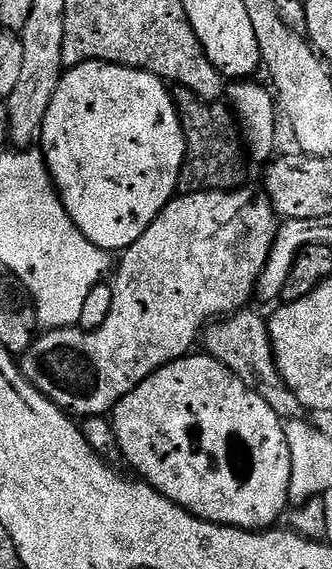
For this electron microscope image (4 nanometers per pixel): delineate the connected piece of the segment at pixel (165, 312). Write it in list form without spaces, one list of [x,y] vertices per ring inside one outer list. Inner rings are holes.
[[[238,186],[230,191],[187,192],[171,199],[161,210],[161,214],[151,223],[149,230],[145,230],[145,234],[141,234],[141,238],[137,238],[137,242],[133,242],[133,246],[129,246],[122,253],[123,261],[119,264],[119,273],[116,274],[115,280],[113,279],[111,289],[113,306],[103,325],[100,328],[94,328],[92,332],[85,332],[78,326],[72,326],[70,328],[52,328],[36,335],[35,341],[21,356],[21,371],[24,378],[38,392],[45,394],[45,398],[52,400],[58,408],[63,409],[72,417],[103,416],[110,413],[119,401],[125,399],[140,382],[152,376],[156,370],[164,368],[166,364],[172,364],[175,360],[182,360],[184,356],[188,355],[194,349],[191,348],[194,344],[196,347],[206,325],[220,318],[226,318],[232,312],[246,309],[250,305],[247,303],[250,302],[251,296],[253,300],[256,295],[261,274],[267,269],[267,259],[275,245],[275,235],[279,232],[281,220],[276,216],[275,208],[271,204],[271,199],[267,197],[266,191],[260,190],[258,187],[256,187],[257,189],[245,187]]]

